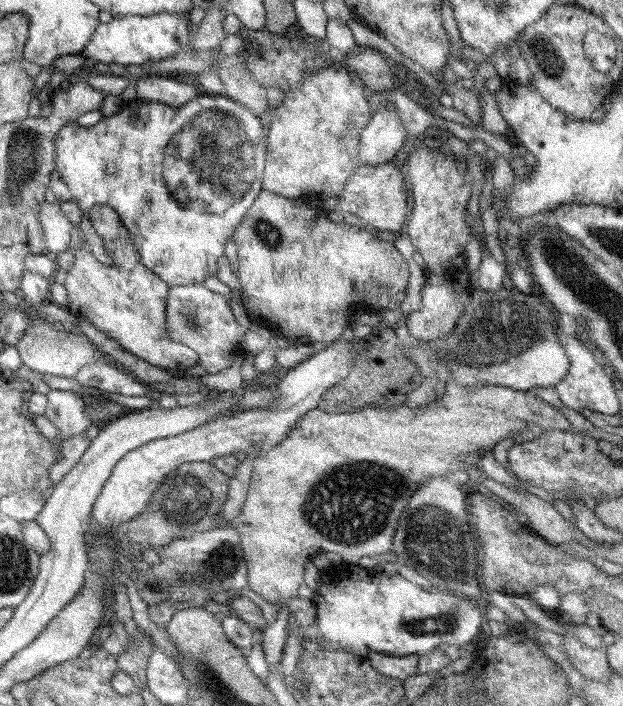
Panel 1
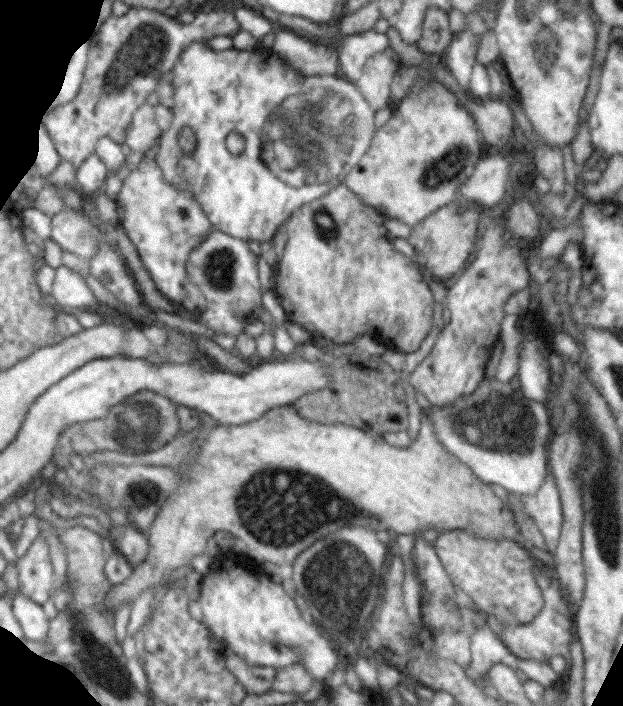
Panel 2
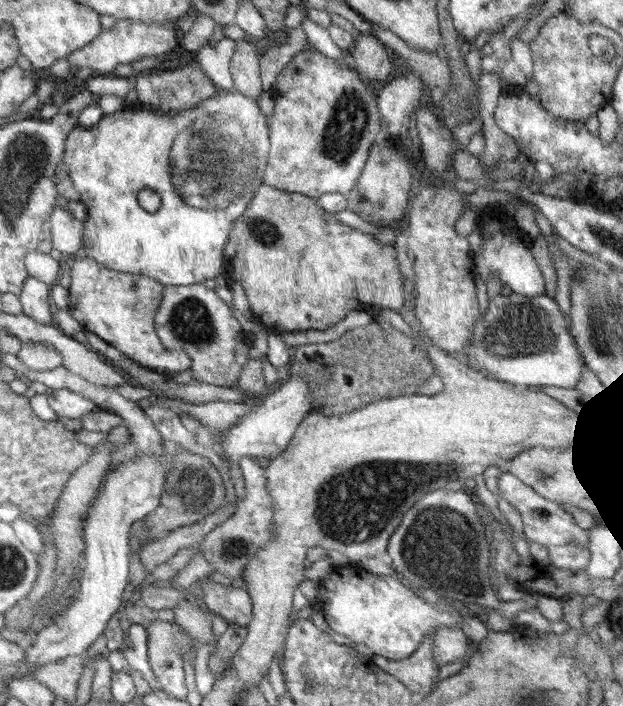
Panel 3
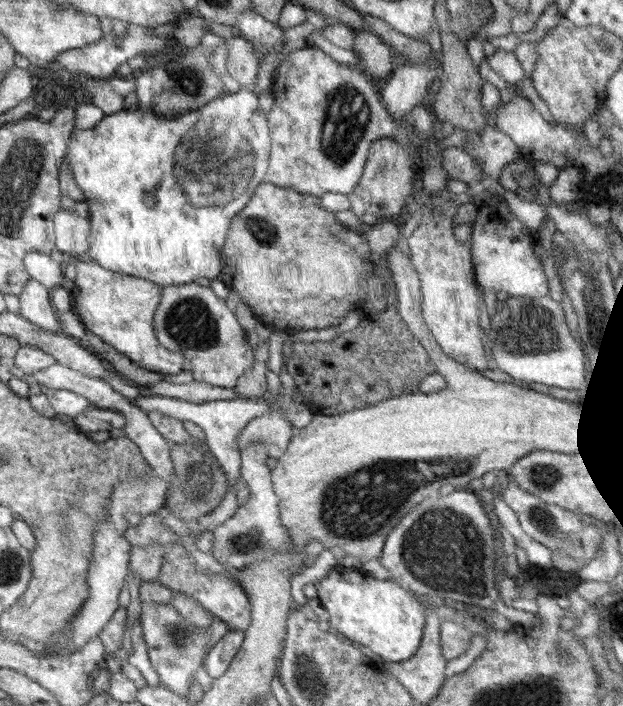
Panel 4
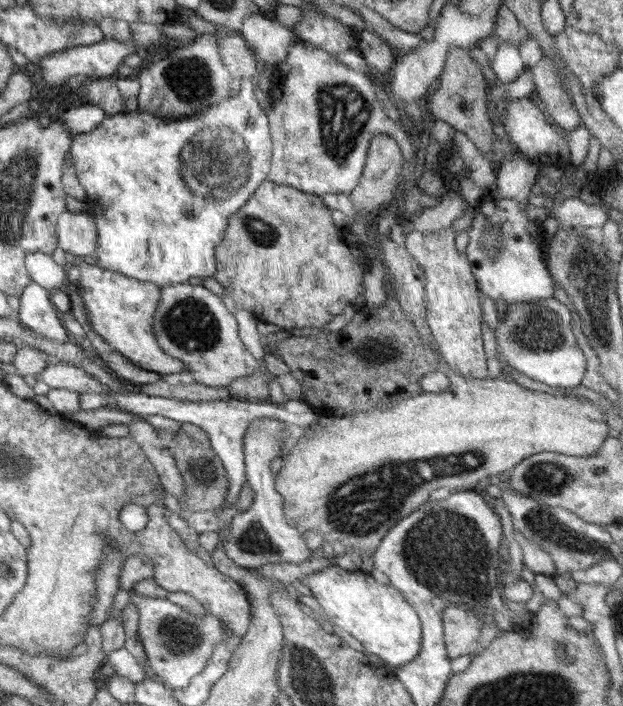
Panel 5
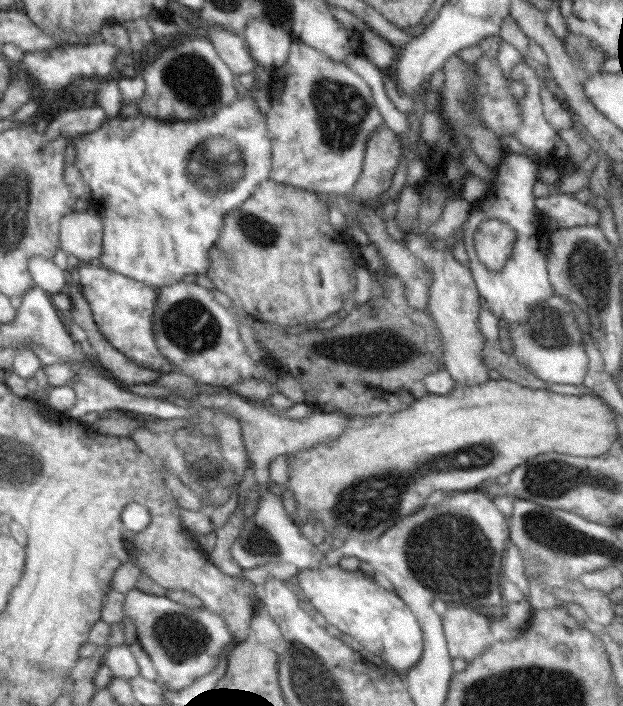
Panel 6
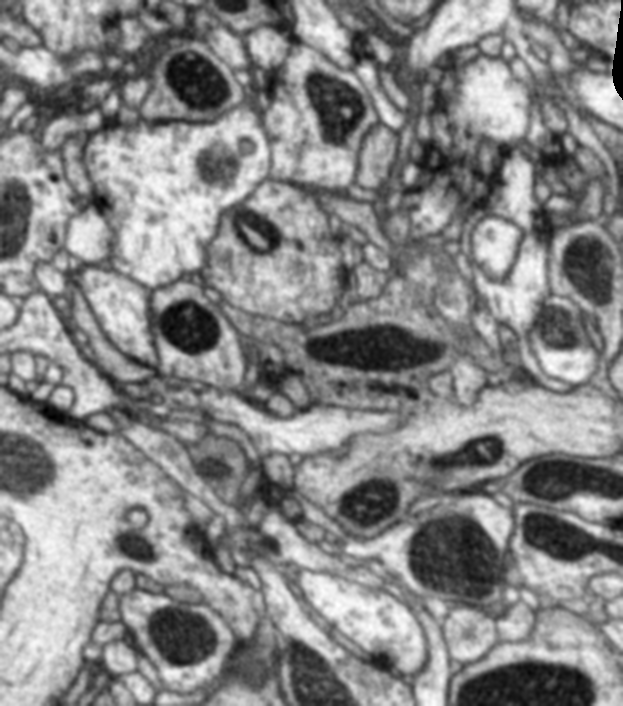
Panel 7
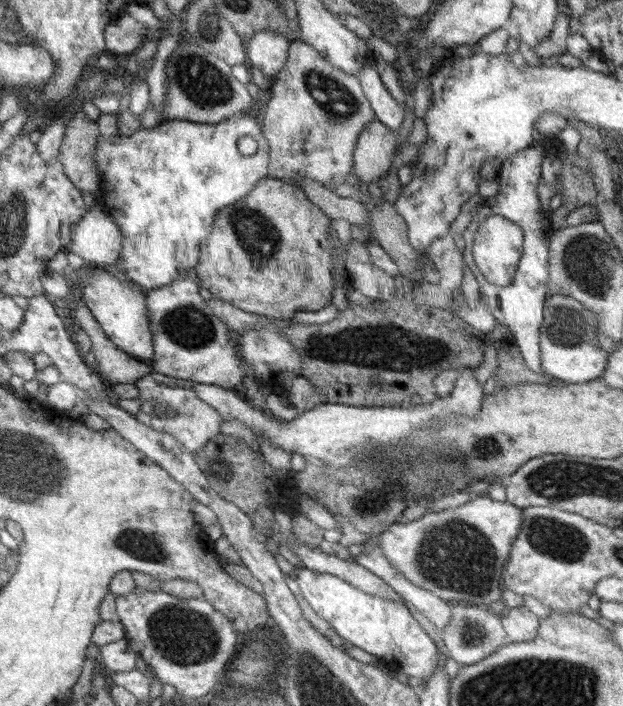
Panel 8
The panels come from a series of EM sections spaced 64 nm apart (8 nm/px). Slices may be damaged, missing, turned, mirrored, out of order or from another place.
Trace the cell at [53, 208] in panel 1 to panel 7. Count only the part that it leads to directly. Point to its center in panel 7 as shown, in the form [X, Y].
[90, 238]

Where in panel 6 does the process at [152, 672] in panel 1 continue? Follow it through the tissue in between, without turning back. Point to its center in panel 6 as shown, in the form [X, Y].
[185, 643]

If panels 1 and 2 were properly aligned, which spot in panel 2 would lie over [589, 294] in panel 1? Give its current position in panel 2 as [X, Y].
[586, 426]

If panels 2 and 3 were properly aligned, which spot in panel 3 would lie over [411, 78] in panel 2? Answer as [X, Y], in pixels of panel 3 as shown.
[276, 63]

